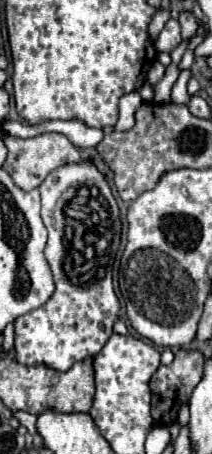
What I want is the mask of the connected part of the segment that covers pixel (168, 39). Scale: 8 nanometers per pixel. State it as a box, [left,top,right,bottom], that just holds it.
[155,18,181,52]

